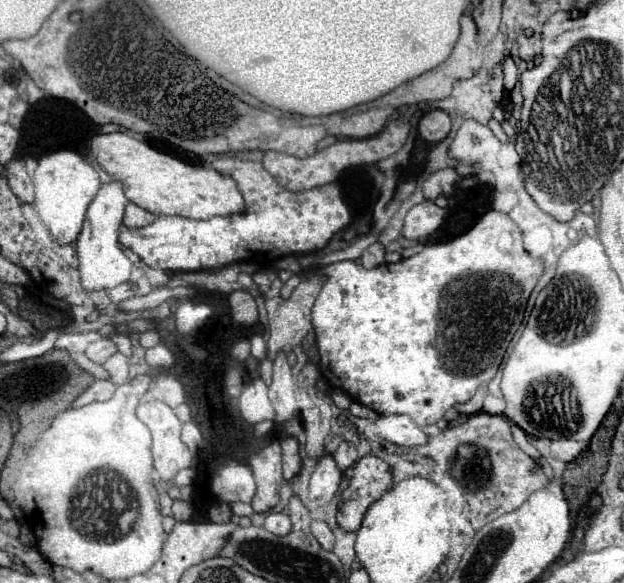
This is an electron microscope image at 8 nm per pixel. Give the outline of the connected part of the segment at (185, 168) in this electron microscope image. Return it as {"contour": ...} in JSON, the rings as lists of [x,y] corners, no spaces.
{"contour":[[[123,132],[93,136],[91,152],[99,166],[111,178],[123,182],[125,196],[147,212],[183,216],[193,220],[245,212],[245,200],[235,180],[217,172],[209,164],[187,162],[149,145],[146,141],[135,140]]]}

